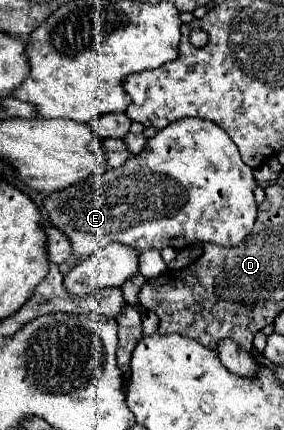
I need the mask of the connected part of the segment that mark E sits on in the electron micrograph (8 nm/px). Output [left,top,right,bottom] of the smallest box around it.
[45,118,257,266]

